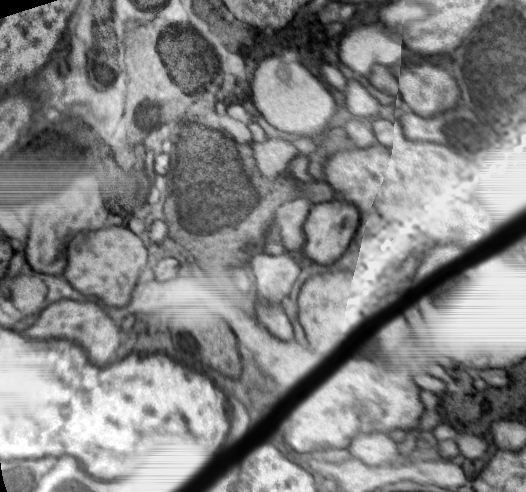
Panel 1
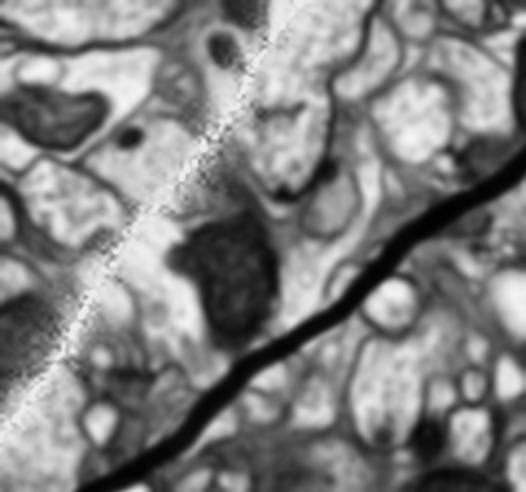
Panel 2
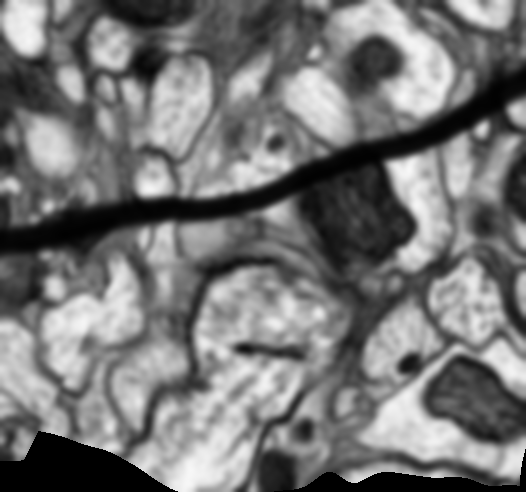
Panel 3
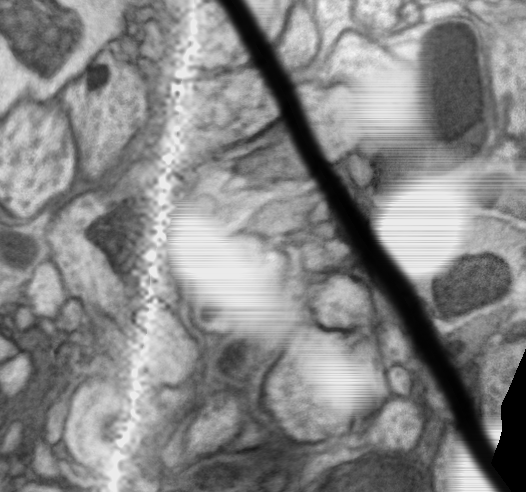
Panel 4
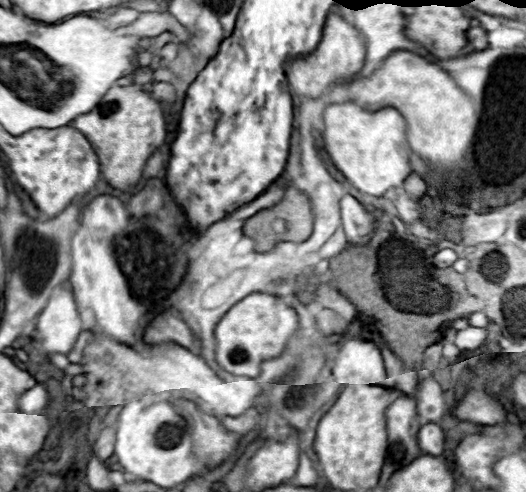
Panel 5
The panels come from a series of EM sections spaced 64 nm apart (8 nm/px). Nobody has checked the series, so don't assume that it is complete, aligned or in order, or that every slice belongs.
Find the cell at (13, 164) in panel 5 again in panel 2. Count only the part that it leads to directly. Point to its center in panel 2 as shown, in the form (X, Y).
(61, 200)

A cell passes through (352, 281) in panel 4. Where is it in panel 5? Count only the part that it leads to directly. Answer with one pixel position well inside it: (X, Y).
(360, 368)

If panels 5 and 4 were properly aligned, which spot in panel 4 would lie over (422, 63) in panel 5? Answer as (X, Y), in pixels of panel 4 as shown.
(363, 42)

